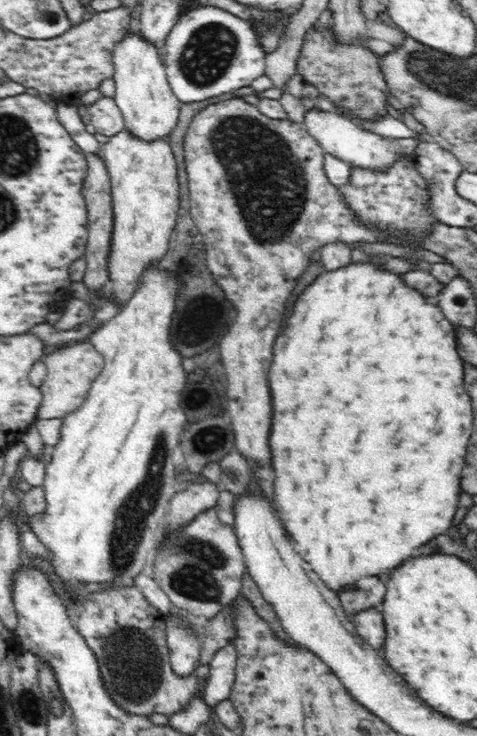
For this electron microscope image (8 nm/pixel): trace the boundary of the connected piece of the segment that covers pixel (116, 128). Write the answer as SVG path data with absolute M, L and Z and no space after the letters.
M102 95L87 108L87 114L90 116L88 122L94 126L94 130L104 136L114 136L125 128L122 111L113 98Z

